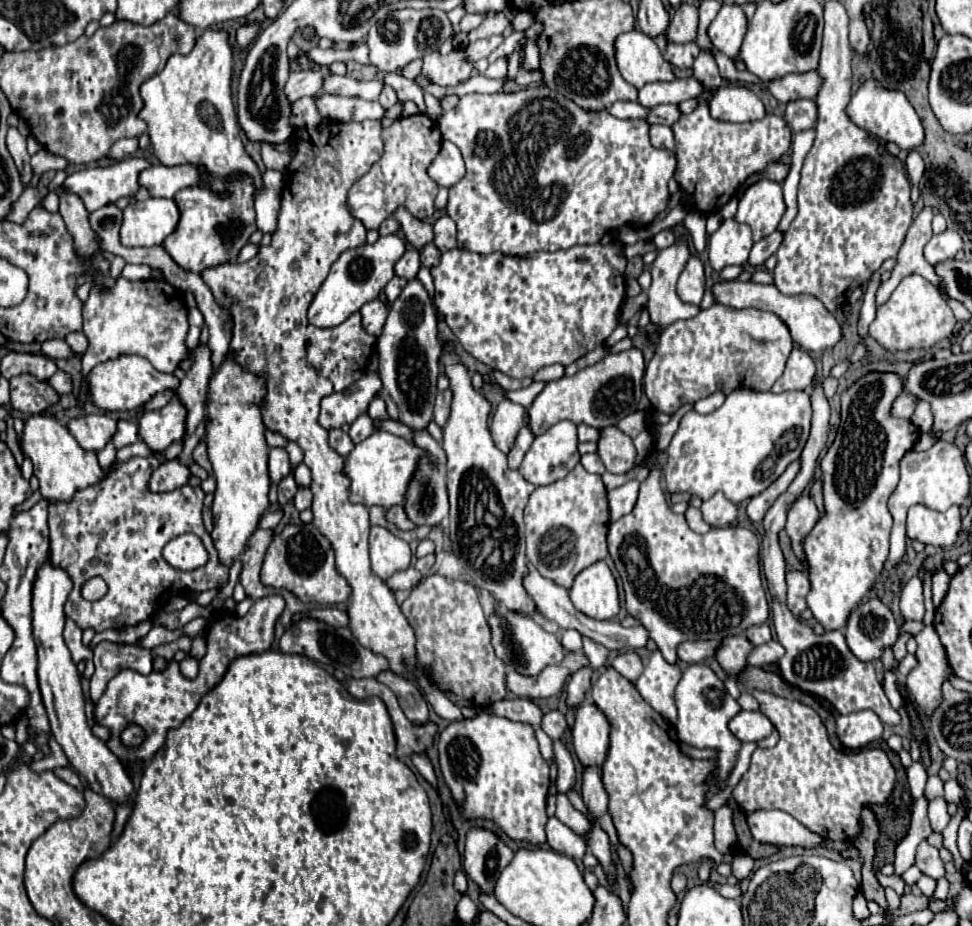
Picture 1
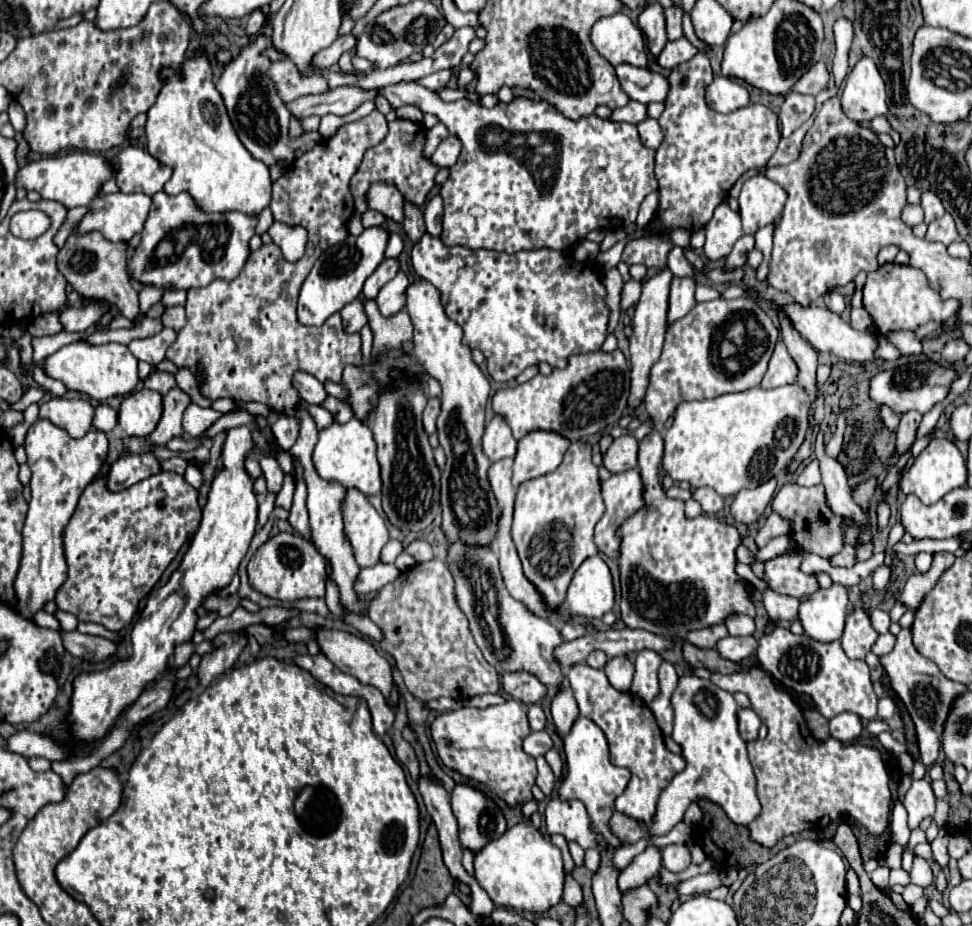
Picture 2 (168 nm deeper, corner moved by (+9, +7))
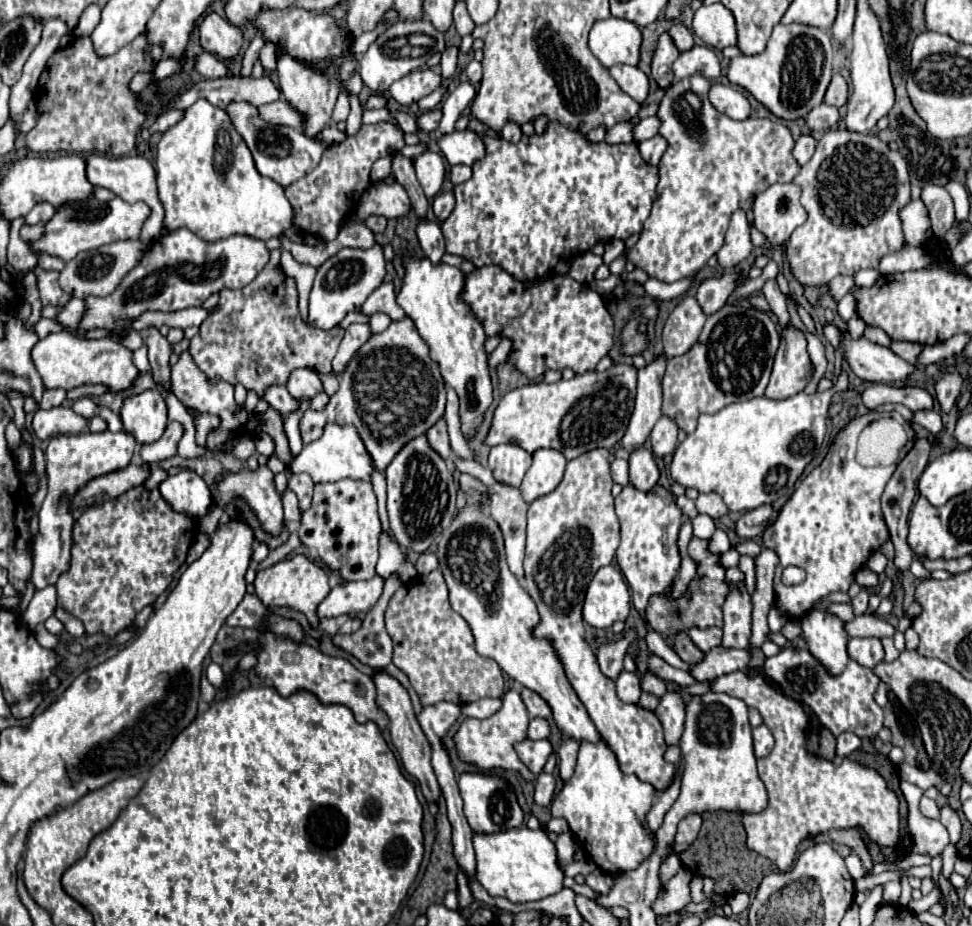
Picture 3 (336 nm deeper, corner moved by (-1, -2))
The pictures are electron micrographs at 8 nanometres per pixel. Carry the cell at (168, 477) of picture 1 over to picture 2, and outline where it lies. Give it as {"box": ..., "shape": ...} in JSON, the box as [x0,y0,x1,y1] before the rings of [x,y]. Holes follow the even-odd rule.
{"box":[109,454,161,490],"shape":[[[127,454],[113,462],[109,470],[109,490],[125,490],[153,474],[161,472],[161,460],[153,454]]]}

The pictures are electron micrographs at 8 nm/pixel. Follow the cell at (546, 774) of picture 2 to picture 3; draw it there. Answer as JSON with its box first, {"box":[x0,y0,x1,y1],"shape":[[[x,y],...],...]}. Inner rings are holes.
{"box":[535,773,555,805],"shape":[[[541,773],[537,775],[535,779],[535,803],[537,805],[549,805],[551,799],[553,799],[553,793],[555,793],[555,777],[549,775],[549,773]]]}

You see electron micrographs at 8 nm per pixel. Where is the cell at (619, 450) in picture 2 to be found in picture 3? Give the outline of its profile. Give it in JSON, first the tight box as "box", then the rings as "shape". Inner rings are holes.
{"box":[629,449,659,491],"shape":[[[647,449],[635,451],[635,455],[629,457],[629,469],[631,469],[631,483],[639,491],[651,491],[657,485],[659,467],[651,451]]]}

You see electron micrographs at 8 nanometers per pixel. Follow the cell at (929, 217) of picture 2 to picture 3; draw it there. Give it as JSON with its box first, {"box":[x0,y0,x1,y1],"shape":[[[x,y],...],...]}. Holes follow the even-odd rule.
{"box":[921,183,955,239],"shape":[[[929,183],[921,189],[921,201],[925,203],[929,211],[933,235],[941,239],[953,227],[953,221],[955,221],[955,209],[953,209],[951,195],[943,187]]]}

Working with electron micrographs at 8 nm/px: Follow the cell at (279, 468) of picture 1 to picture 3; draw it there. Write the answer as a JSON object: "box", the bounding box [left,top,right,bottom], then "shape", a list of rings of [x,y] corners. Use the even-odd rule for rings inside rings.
{"box":[283,489,301,521],"shape":[[[289,489],[283,493],[283,507],[285,507],[285,521],[299,521],[301,519],[297,495]]]}

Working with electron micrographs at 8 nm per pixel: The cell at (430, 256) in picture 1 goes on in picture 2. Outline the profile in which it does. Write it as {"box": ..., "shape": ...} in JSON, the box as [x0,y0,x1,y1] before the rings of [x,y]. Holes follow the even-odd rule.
{"box":[403,204,425,244],"shape":[[[405,204],[405,220],[403,220],[403,228],[409,236],[409,240],[413,244],[417,244],[421,240],[421,236],[425,234],[425,224],[423,224],[423,214],[417,206],[413,204]]]}

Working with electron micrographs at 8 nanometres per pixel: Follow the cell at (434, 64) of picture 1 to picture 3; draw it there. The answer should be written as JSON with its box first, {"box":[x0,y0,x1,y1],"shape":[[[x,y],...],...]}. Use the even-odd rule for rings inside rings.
{"box":[419,87,445,111],"shape":[[[439,87],[437,91],[433,91],[431,95],[427,95],[427,97],[423,97],[423,99],[419,99],[419,109],[423,111],[423,109],[435,109],[439,103],[441,103],[441,97],[443,97],[443,93],[445,93],[445,87]]]}

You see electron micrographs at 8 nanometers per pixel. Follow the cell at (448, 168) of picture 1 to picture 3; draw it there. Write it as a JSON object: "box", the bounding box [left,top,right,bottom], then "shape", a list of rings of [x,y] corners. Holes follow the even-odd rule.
{"box":[439,129,485,165],"shape":[[[471,129],[441,135],[439,147],[451,165],[459,165],[459,163],[473,165],[477,159],[485,155],[483,139]]]}

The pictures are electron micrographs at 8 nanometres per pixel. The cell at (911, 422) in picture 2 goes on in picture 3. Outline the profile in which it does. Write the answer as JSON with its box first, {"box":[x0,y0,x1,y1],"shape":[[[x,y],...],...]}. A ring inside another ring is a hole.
{"box":[881,439,929,573],"shape":[[[917,439],[913,449],[907,453],[907,457],[897,465],[891,481],[887,483],[885,491],[883,491],[883,497],[881,497],[881,507],[883,507],[883,517],[885,517],[885,523],[889,527],[889,533],[891,533],[891,543],[895,547],[895,567],[905,573],[909,571],[911,563],[913,563],[913,555],[911,555],[911,547],[907,545],[907,515],[909,515],[909,509],[913,505],[913,497],[915,497],[915,491],[917,491],[917,481],[923,473],[923,469],[927,467],[927,461],[929,461],[929,443],[927,439]]]}

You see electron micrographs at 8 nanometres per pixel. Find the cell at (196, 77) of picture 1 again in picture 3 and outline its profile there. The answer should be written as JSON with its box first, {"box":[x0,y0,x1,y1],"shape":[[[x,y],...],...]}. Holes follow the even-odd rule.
{"box":[155,99,295,243],"shape":[[[199,99],[195,105],[191,105],[185,111],[183,121],[179,121],[175,127],[163,133],[157,147],[155,171],[159,201],[165,209],[161,235],[167,235],[167,231],[187,227],[197,237],[211,243],[231,235],[249,235],[253,239],[267,241],[271,237],[279,237],[283,231],[287,231],[287,227],[295,225],[295,213],[283,193],[283,187],[279,187],[279,183],[275,183],[273,179],[261,177],[259,171],[255,171],[255,163],[251,163],[251,151],[247,151],[247,145],[231,127],[227,113],[219,107],[213,107],[205,99]]]}

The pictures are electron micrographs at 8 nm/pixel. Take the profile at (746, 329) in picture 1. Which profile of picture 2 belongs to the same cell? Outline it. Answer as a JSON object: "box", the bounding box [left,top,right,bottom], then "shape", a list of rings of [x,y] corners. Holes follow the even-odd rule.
{"box":[645,296,779,424],"shape":[[[747,296],[695,304],[687,316],[669,324],[663,352],[651,368],[645,394],[649,416],[663,424],[685,400],[707,400],[759,386],[777,342],[779,330],[775,322]]]}

